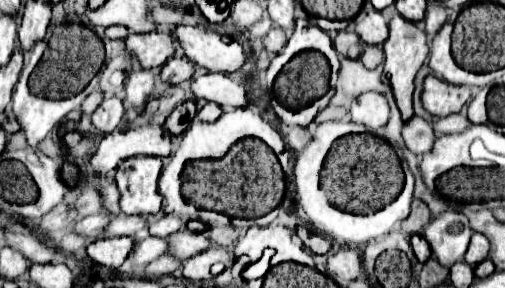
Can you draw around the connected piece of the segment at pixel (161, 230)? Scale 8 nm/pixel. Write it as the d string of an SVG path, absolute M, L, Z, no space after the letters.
M163 215L159 219L153 219L153 223L149 225L149 233L155 235L155 237L169 237L171 233L175 233L183 227L185 227L185 221L181 221L179 217Z

